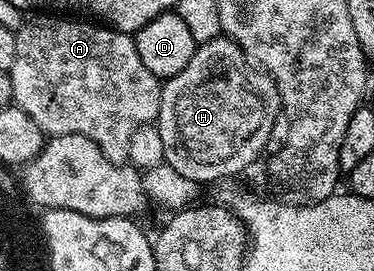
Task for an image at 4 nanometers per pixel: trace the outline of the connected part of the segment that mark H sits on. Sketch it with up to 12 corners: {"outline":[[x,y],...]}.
{"outline":[[224,35],[164,81],[165,163],[200,186],[263,155],[276,82]]}

